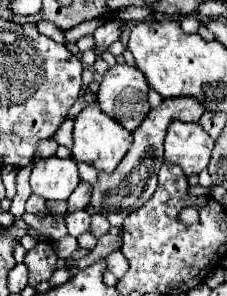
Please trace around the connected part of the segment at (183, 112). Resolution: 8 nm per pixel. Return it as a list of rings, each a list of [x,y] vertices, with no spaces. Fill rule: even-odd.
[[[184,96],[184,98],[166,98],[158,108],[152,108],[140,128],[134,130],[134,144],[130,146],[128,154],[124,160],[118,164],[114,172],[100,172],[98,182],[92,186],[92,208],[98,214],[104,214],[108,222],[116,228],[122,228],[122,222],[128,214],[144,206],[152,194],[156,192],[158,186],[158,172],[162,168],[162,140],[168,124],[172,120],[182,120],[182,122],[198,122],[200,116],[206,112],[204,104],[194,98],[194,96]]]

